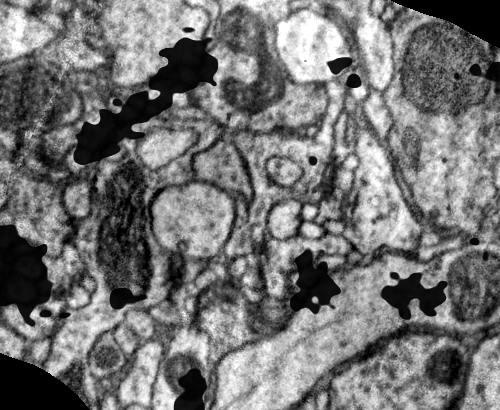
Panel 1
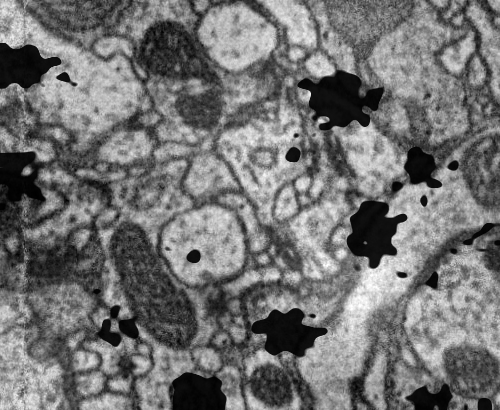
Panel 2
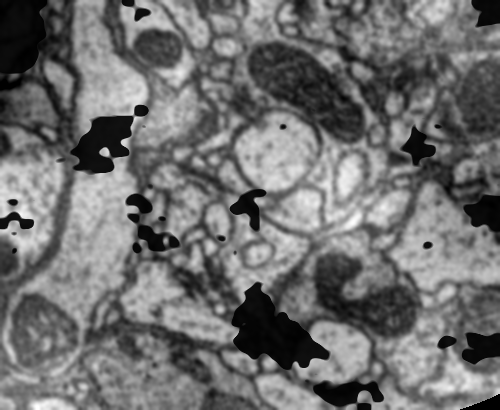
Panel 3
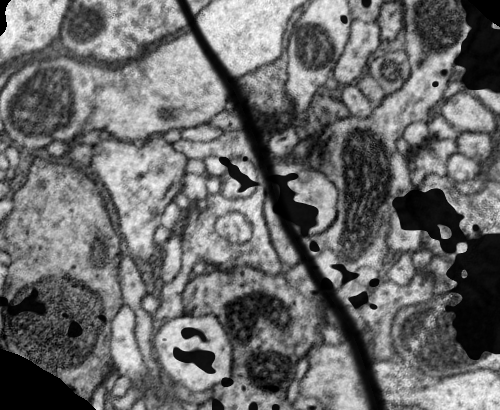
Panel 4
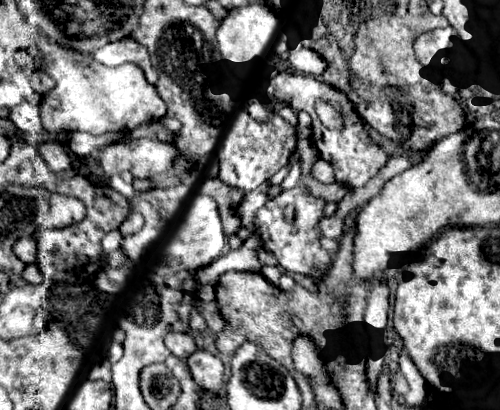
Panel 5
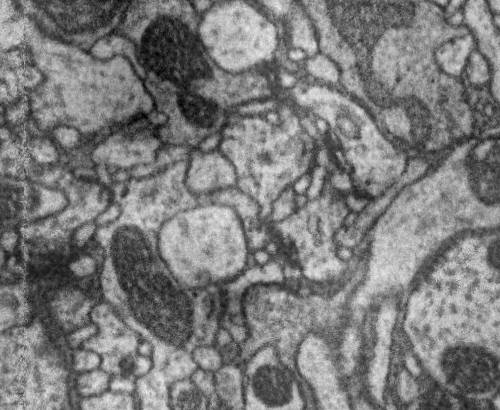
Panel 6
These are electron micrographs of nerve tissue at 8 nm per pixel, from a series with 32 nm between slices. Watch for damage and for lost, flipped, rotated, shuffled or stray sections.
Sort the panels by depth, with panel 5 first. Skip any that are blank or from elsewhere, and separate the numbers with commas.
5, 6, 2, 3, 1, 4

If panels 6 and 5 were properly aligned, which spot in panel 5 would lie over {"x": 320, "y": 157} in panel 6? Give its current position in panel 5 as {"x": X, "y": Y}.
{"x": 300, "y": 147}

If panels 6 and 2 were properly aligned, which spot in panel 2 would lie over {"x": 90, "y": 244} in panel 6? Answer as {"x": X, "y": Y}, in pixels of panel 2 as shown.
{"x": 90, "y": 244}

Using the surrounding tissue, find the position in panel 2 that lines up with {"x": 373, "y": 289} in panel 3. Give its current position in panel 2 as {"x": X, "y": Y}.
{"x": 171, "y": 78}

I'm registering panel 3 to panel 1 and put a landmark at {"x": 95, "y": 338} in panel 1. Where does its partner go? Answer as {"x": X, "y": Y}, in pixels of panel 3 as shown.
{"x": 244, "y": 1}

